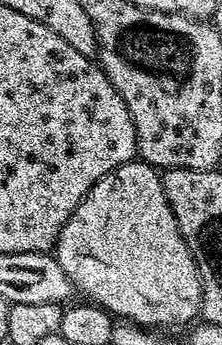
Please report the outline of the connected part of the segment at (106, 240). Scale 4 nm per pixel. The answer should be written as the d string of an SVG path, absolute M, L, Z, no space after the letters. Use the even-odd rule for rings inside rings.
M132 160L123 166L117 167L113 172L104 176L89 193L81 200L81 204L69 216L69 220L63 226L63 231L59 234L59 240L53 247L55 259L65 268L65 276L69 276L72 287L79 290L84 299L90 300L97 306L103 307L108 314L119 320L126 320L128 323L142 328L163 328L159 326L179 326L182 322L187 322L190 318L198 319L201 308L201 276L181 232L177 228L177 220L169 208L169 200L163 191L163 180L160 171L156 167L150 166L148 162L142 160Z

